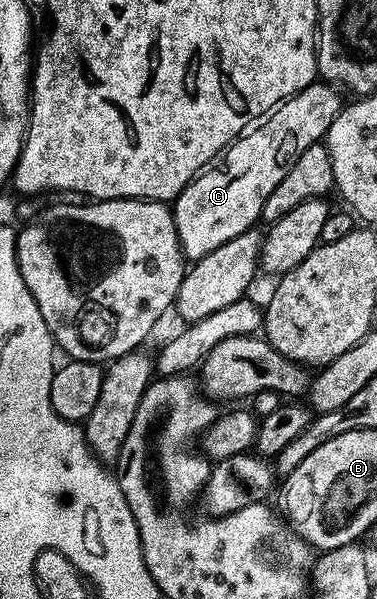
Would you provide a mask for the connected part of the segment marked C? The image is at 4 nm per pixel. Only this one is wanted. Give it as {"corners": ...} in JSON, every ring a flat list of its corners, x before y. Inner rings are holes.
{"corners":[[324,81,313,82,298,95,277,104,252,129,238,135,221,152,219,161,206,167,178,193,172,200,171,210,186,260,201,259,211,253,211,249,219,249,219,245,250,230,256,224,253,222,261,219,267,197,275,185,287,177,289,167,301,156,303,149,324,140,331,121,341,112,343,99,340,97,338,88]]}

